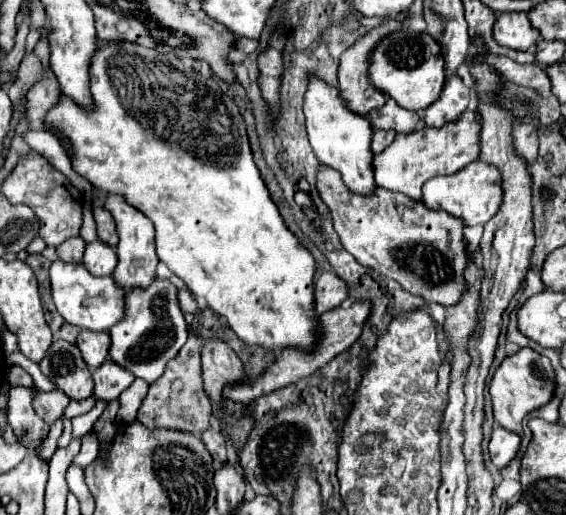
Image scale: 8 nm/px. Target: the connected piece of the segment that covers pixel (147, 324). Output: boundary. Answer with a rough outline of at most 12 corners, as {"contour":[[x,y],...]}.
{"contour":[[169,280],[127,294],[109,356],[155,382],[187,340]]}

